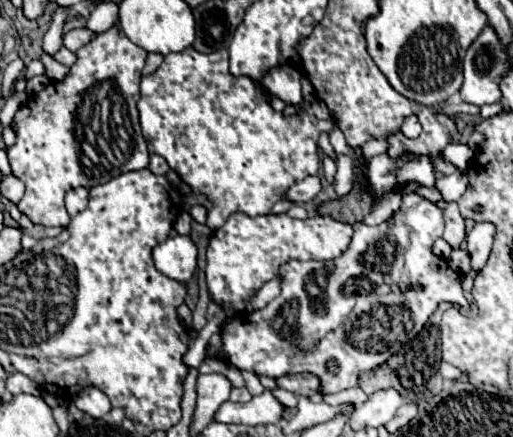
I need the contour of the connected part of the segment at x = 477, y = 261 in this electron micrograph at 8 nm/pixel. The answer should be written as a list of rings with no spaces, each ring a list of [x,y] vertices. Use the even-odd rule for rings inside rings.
[[[489,222],[475,224],[475,228],[469,232],[467,252],[471,258],[471,274],[477,274],[479,270],[483,270],[485,262],[489,260],[493,236],[495,236],[495,226]]]

